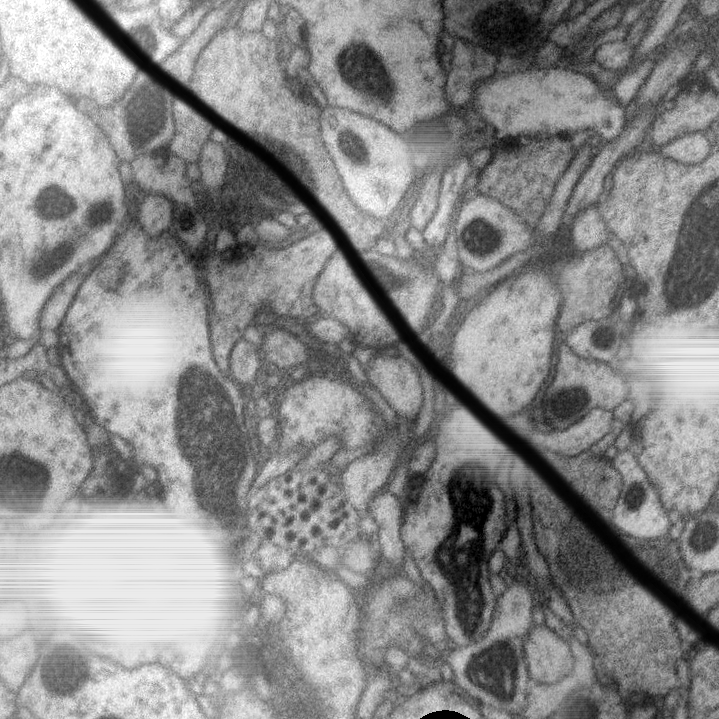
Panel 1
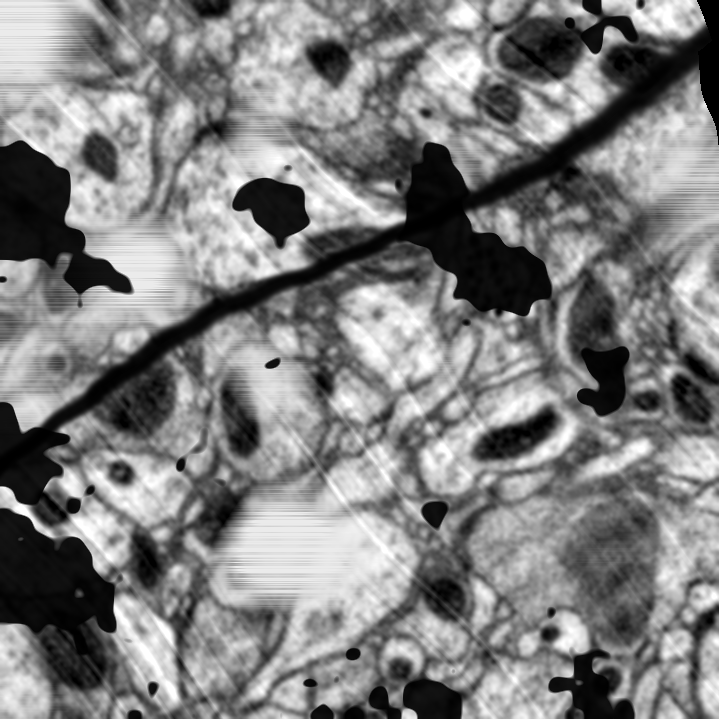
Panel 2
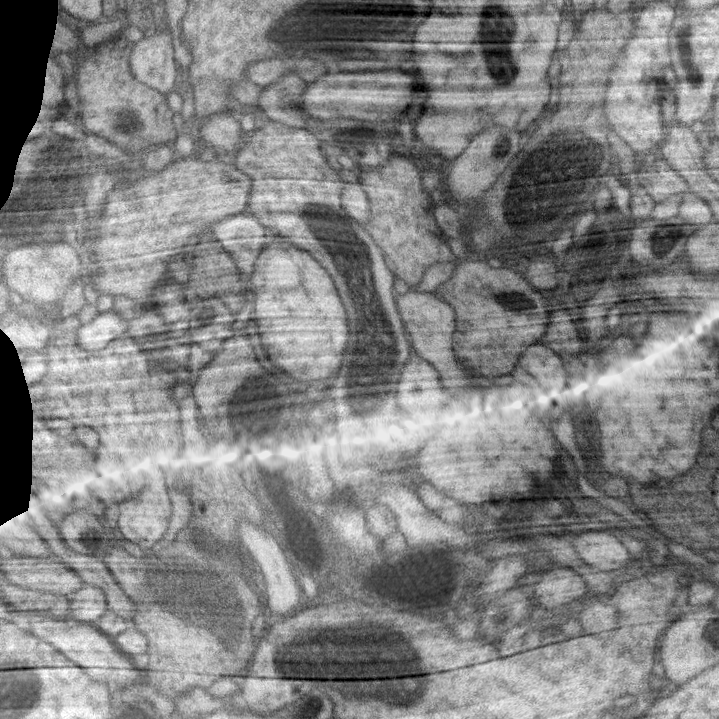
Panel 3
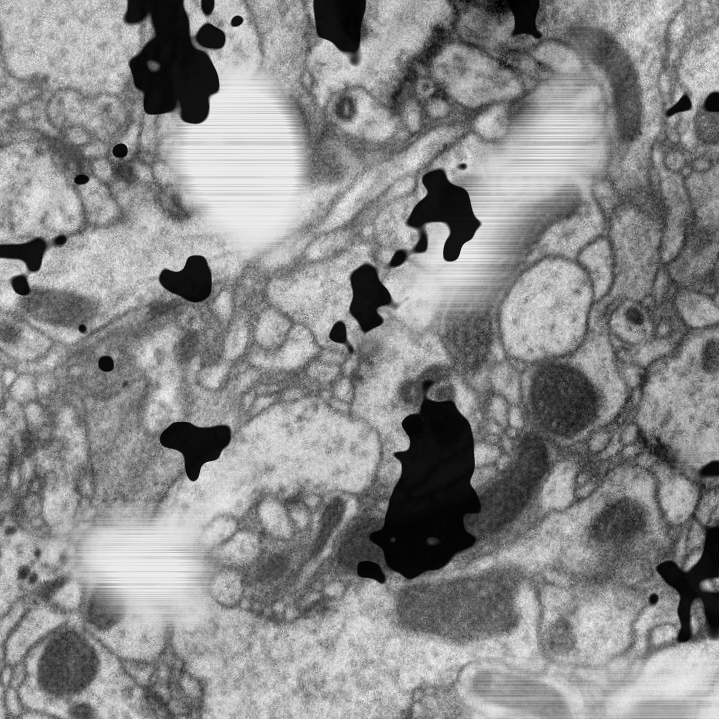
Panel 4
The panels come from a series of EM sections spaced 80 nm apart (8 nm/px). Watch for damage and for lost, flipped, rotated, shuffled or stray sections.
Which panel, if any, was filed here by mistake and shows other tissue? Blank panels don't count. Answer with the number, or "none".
none

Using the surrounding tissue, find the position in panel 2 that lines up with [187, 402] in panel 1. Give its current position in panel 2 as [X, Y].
[328, 236]

